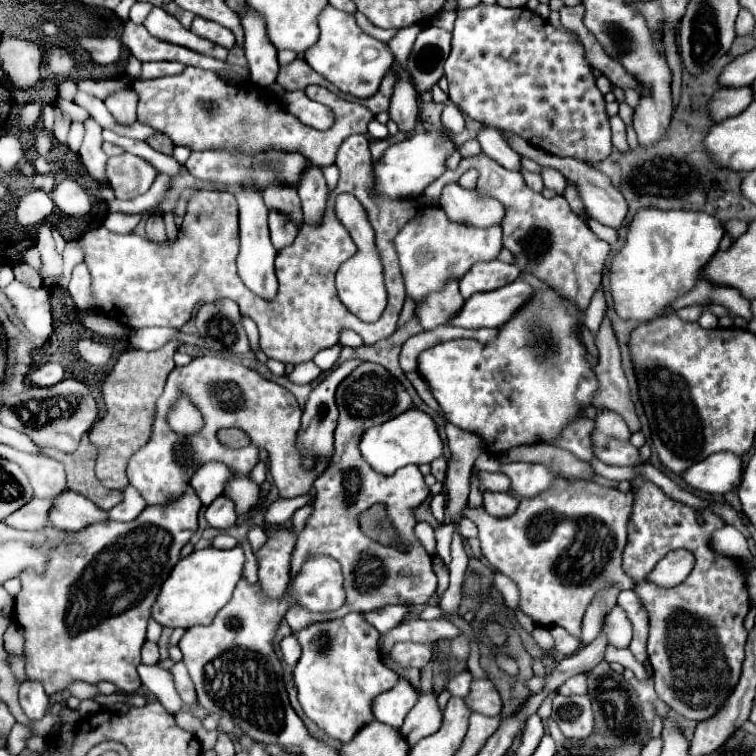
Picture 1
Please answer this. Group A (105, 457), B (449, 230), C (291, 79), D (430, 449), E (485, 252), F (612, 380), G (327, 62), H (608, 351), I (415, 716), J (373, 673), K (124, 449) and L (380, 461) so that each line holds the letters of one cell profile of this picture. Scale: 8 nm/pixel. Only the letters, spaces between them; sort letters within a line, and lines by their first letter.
A K
B E
C
D L
F H
G
I
J

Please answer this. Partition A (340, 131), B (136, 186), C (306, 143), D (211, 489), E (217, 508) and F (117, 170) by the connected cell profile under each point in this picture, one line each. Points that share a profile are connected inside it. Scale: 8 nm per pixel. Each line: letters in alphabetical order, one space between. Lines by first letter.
A C
B F
D
E

